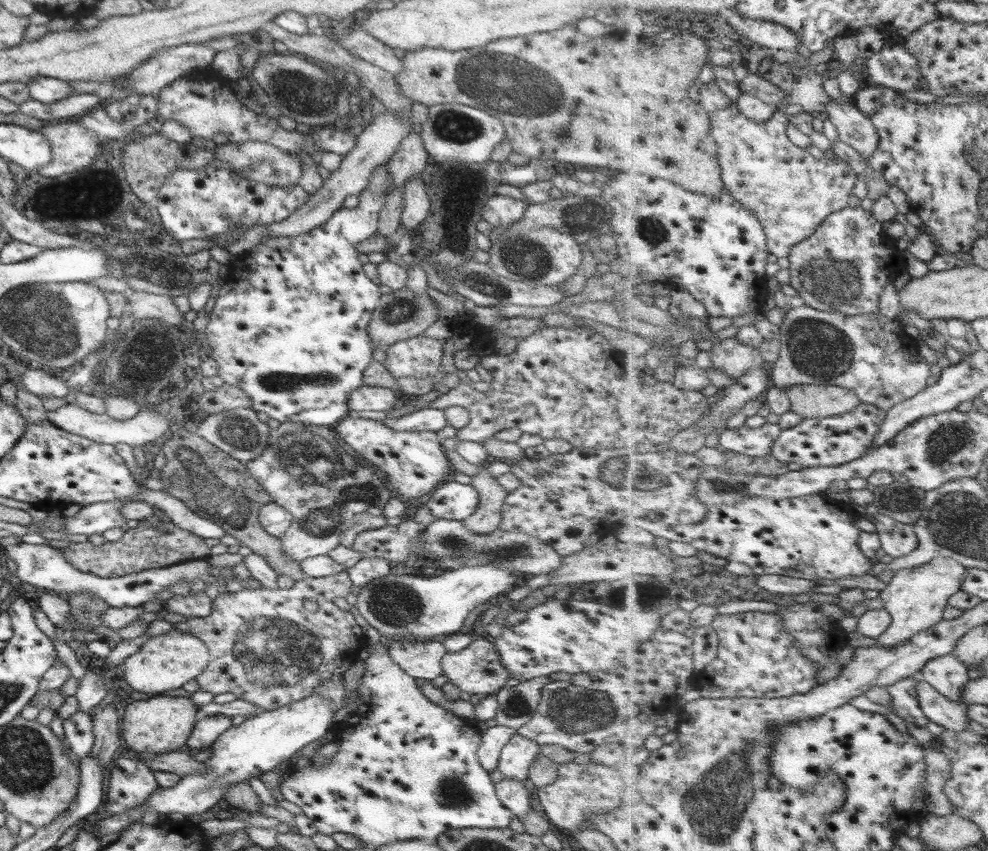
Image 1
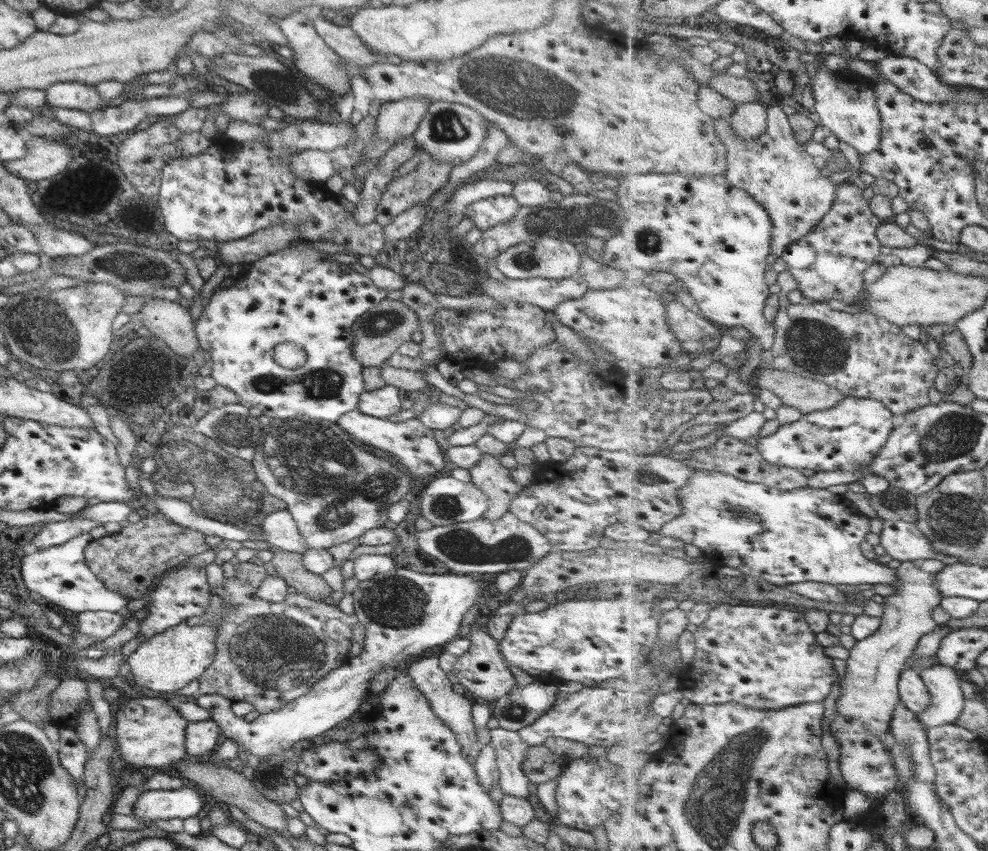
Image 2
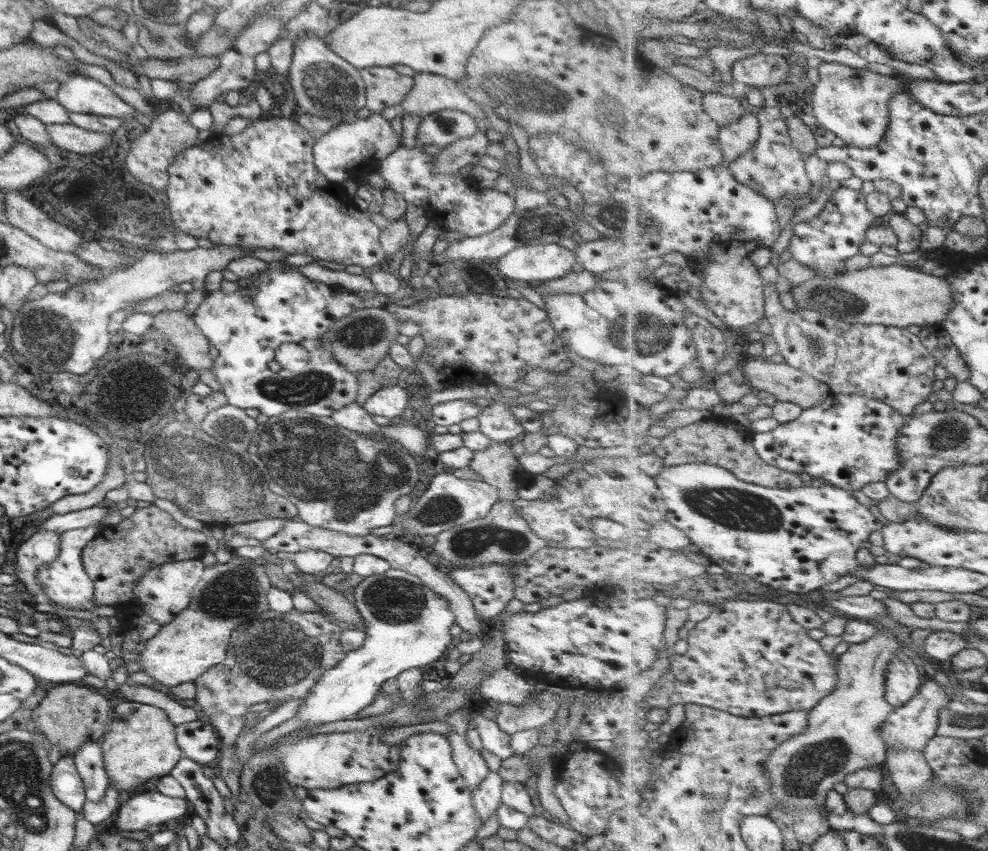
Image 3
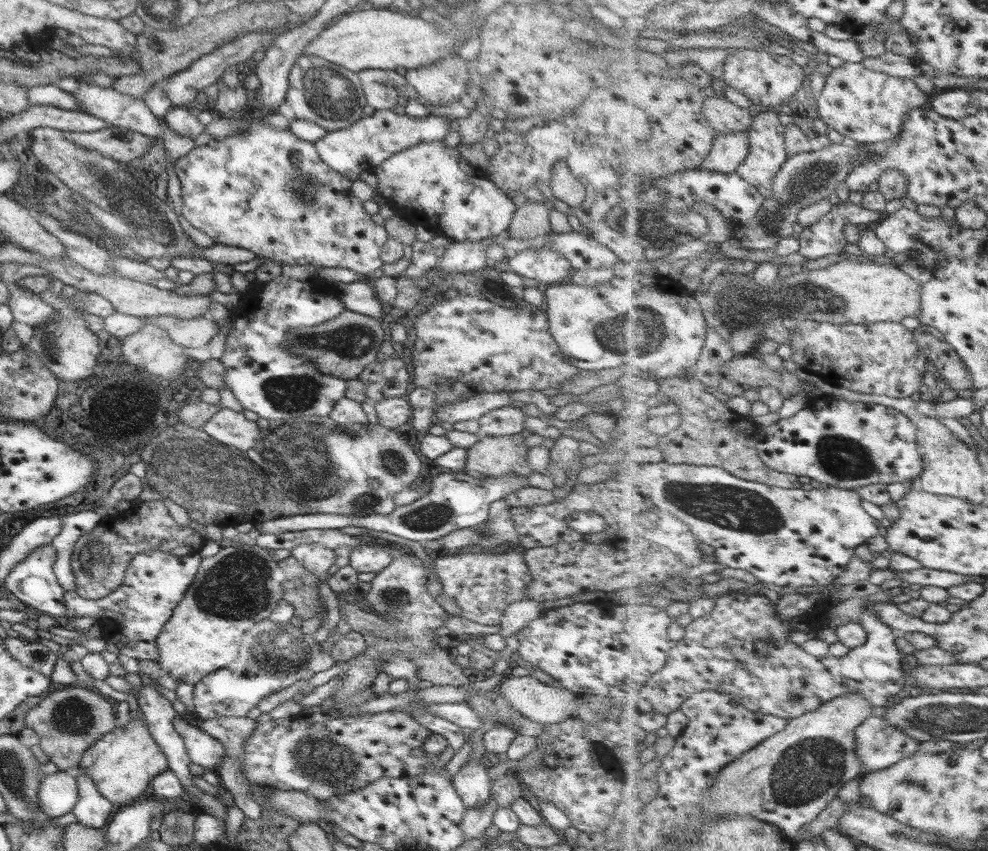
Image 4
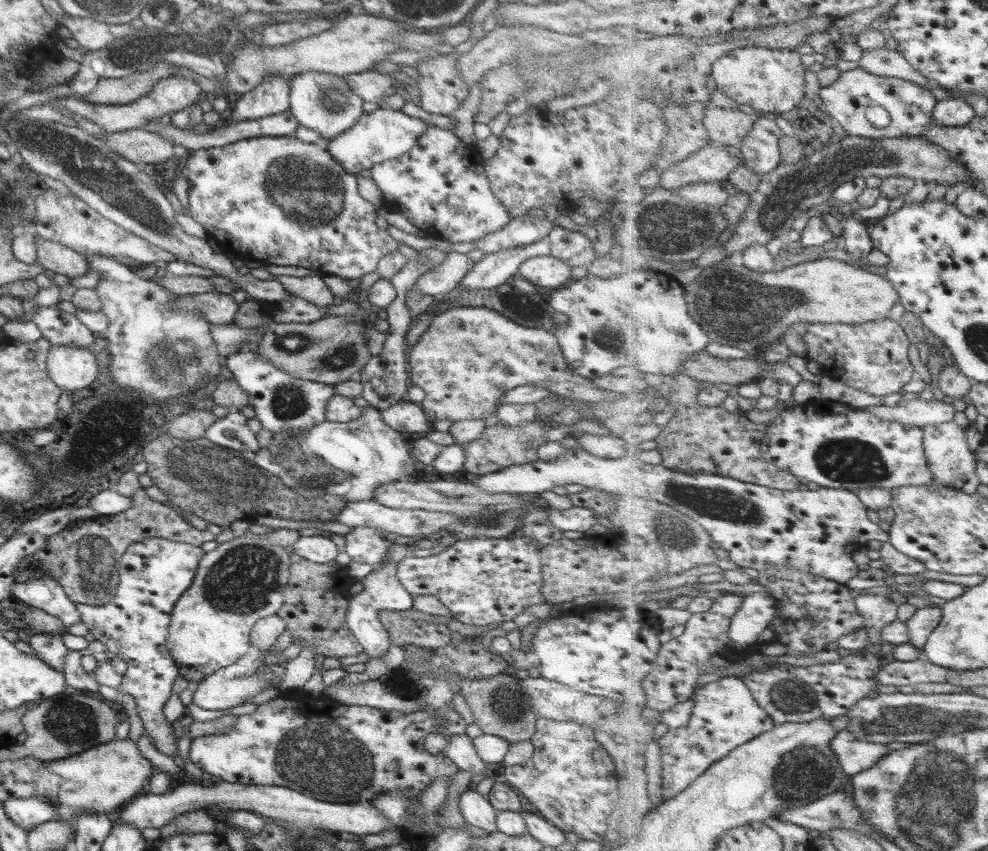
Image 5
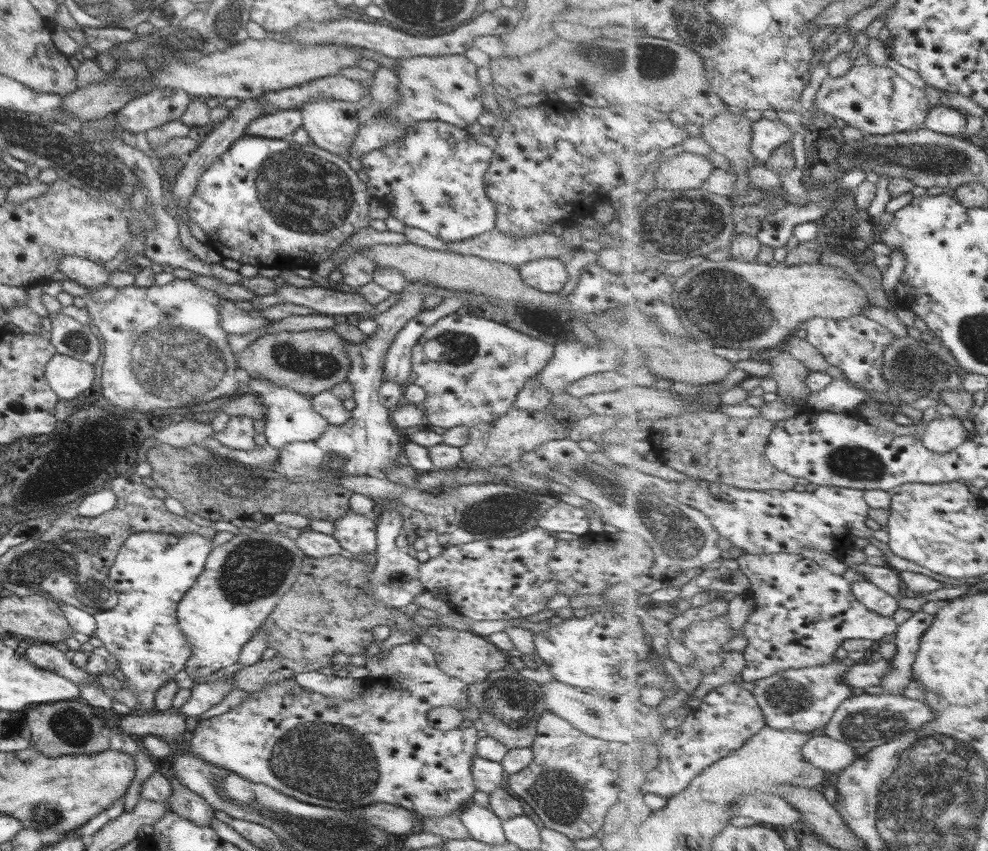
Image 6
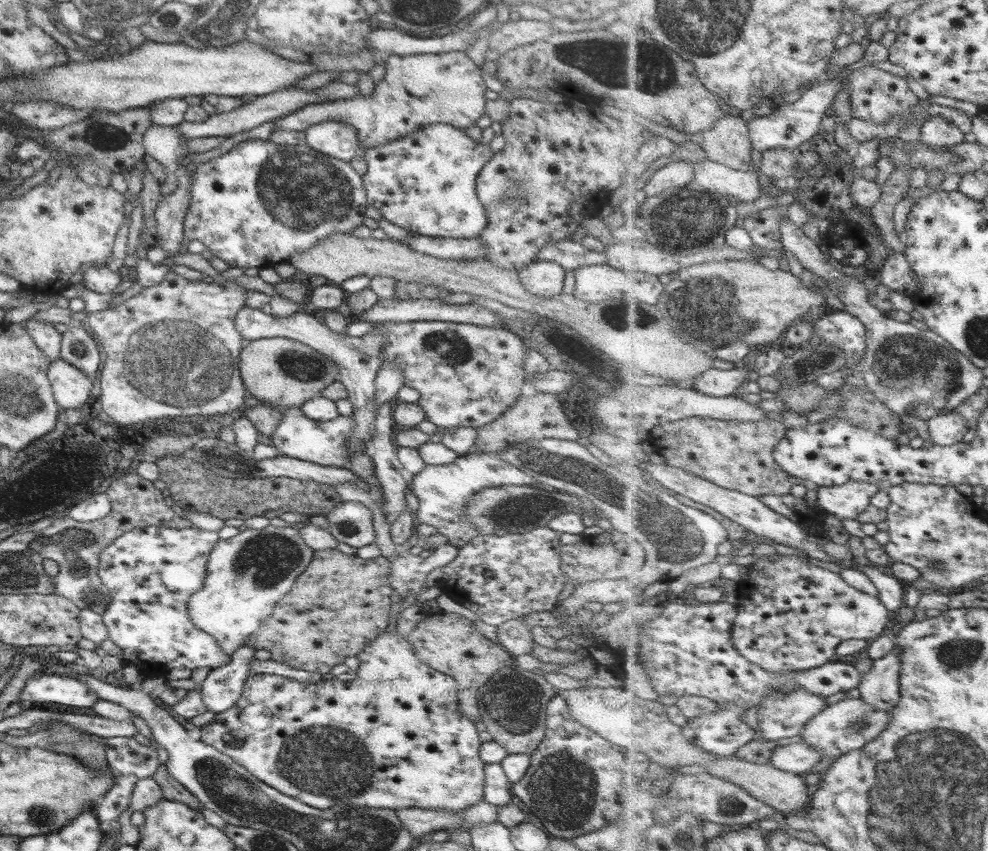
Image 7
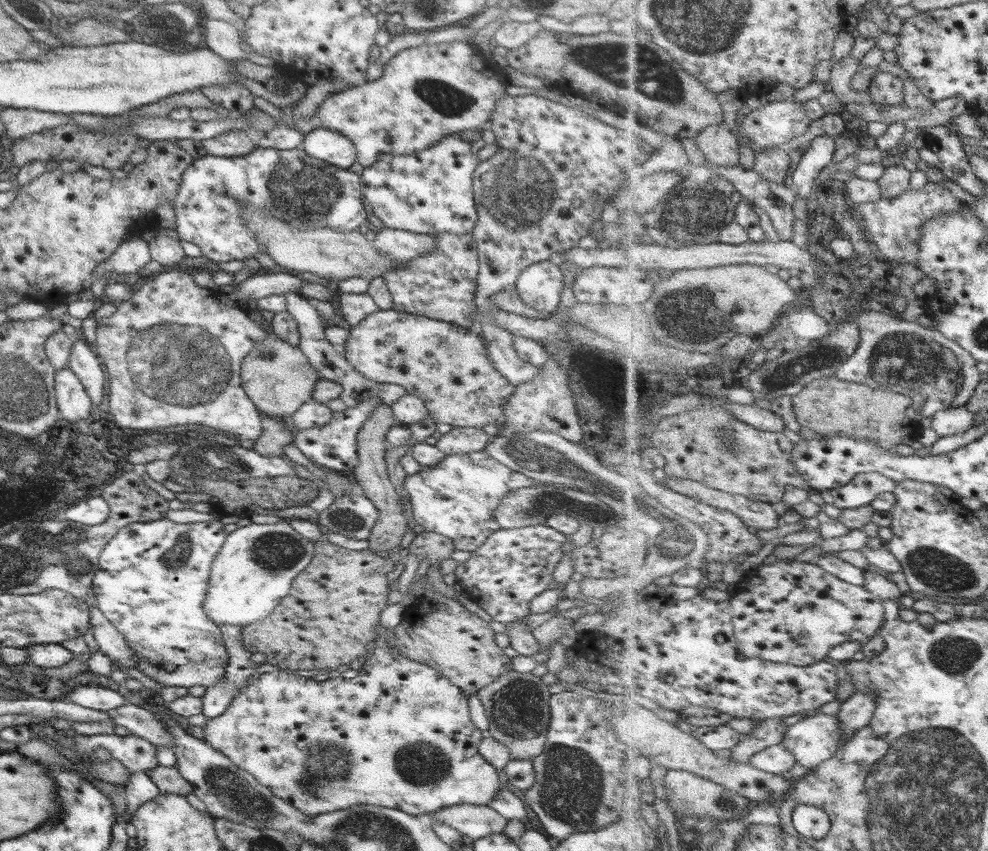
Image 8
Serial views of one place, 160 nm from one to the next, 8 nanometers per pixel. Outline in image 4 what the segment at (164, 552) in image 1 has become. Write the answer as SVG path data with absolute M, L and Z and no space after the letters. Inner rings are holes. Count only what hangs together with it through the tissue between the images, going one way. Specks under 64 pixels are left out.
M161 500L143 501L141 505L133 505L129 509L125 509L117 514L106 516L95 525L87 534L80 536L75 541L70 565L75 577L75 591L80 597L87 600L97 600L107 596L113 592L123 580L125 569L129 564L129 560L143 552L143 550L161 550L173 556L189 556L198 554L204 544L204 539L191 529L191 527L182 527L177 525L163 505Z

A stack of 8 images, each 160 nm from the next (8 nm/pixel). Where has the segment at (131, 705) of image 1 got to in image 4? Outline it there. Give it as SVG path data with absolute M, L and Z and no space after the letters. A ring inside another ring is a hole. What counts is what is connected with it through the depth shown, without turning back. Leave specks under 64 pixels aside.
M139 712L137 720L129 719L123 728L115 728L91 744L81 755L78 766L70 772L87 773L105 800L118 808L136 802L139 794L147 790L151 779L165 770L168 770L167 759L151 740Z

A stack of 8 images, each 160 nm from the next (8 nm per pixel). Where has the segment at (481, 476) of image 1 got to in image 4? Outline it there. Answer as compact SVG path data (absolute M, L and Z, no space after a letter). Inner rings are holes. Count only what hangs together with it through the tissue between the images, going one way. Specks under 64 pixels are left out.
M521 433L507 436L482 436L477 442L466 449L465 470L480 472L487 477L499 478L499 476L521 476L528 477L532 470L528 467L526 450Z

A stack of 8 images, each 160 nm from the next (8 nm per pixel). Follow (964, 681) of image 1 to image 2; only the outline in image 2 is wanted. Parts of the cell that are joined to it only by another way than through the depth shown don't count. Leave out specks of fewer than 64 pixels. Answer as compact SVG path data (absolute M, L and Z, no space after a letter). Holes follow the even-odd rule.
M940 662L920 672L931 694L931 703L925 713L917 718L924 724L925 730L946 724L955 724L965 709L965 694L959 680L960 672L943 666Z

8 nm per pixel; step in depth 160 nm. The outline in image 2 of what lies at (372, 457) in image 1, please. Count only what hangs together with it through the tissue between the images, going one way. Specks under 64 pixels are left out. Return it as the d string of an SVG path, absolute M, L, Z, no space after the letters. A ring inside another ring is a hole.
M355 409L341 415L337 419L337 424L347 434L351 434L355 440L359 440L361 444L367 444L369 448L377 448L377 450L385 452L385 456L389 454L393 460L397 460L397 464L402 470L408 472L412 478L438 477L441 472L446 473L449 467L470 469L479 462L483 455L475 445L451 446L443 454L442 449L433 439L433 431L430 428L425 428L416 418L392 422L387 419L373 418L361 414Z

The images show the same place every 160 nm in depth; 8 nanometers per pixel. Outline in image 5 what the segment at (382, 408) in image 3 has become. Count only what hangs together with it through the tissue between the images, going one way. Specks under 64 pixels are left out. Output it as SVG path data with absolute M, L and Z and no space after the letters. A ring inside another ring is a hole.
M400 400L380 411L381 420L395 432L427 432L431 424L422 408L409 401Z

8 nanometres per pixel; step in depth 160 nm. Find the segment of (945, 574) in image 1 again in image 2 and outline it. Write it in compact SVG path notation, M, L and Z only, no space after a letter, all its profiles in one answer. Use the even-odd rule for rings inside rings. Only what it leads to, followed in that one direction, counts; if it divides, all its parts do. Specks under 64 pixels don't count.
M919 559L905 561L896 569L896 591L885 598L879 630L863 640L856 641L846 660L845 676L840 683L840 697L835 702L837 716L860 720L865 730L882 740L889 732L895 712L901 702L899 681L901 673L911 660L914 648L939 626L933 611L942 603L942 592L936 585L936 576L946 567L942 560Z

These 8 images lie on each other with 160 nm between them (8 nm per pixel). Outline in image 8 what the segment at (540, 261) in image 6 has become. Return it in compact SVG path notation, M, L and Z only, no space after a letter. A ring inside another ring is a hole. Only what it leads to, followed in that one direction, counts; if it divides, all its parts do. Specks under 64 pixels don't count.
M548 260L527 266L513 285L518 297L527 306L541 316L548 316L557 309L565 283L557 262Z

